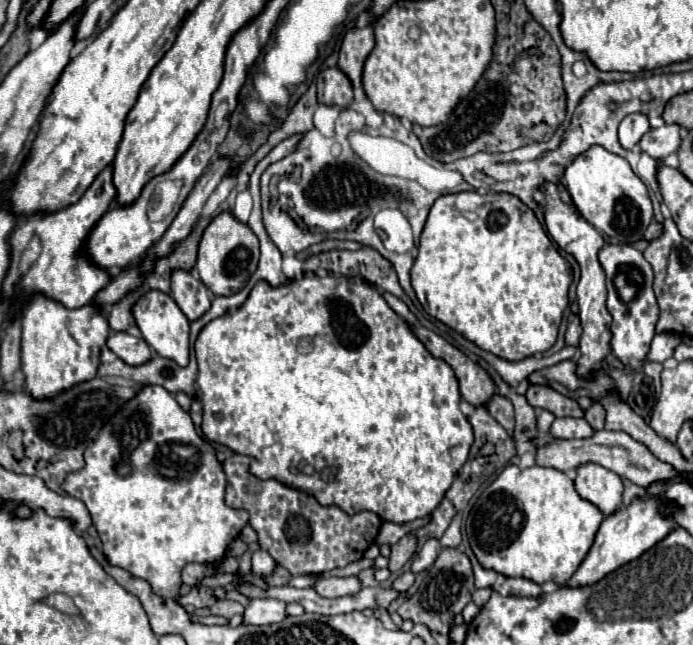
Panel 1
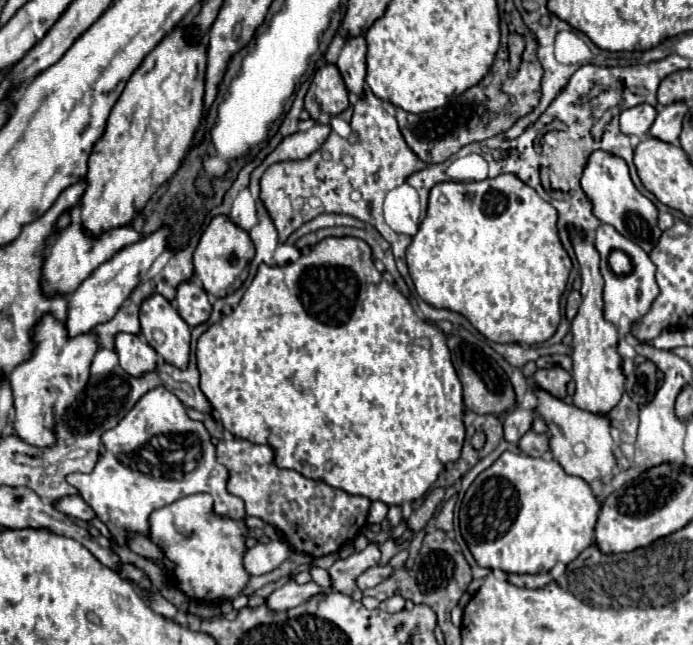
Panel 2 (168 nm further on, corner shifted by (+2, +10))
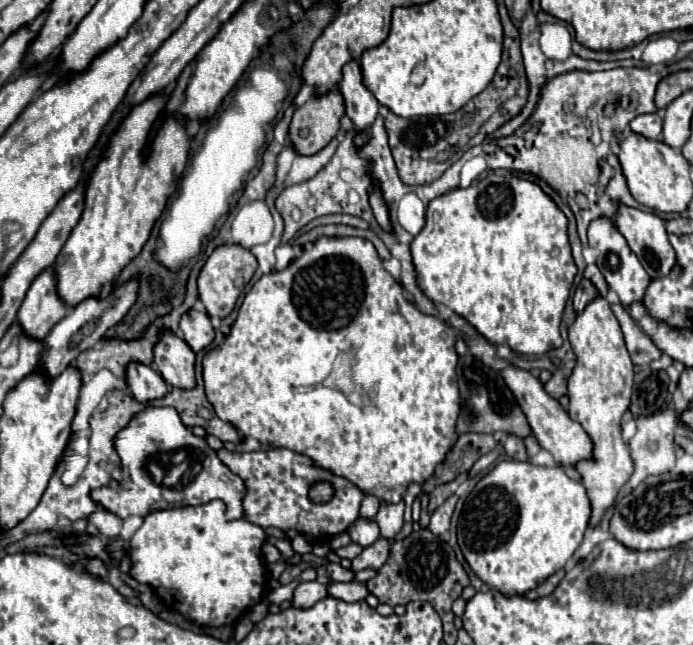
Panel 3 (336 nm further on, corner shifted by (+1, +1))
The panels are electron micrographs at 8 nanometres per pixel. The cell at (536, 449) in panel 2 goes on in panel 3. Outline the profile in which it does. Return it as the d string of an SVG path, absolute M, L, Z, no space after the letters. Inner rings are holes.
M509 435L505 439L505 453L517 461L529 461L529 455L527 455L527 449L525 449L525 443L521 437L517 435Z

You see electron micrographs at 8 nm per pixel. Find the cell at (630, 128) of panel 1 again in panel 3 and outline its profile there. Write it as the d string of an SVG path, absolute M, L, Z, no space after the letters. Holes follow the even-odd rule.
M657 113L637 115L629 123L629 127L631 127L633 133L637 133L637 135L641 135L645 139L653 139L653 141L657 141L661 137L661 125L663 125L663 121L661 121L661 117Z

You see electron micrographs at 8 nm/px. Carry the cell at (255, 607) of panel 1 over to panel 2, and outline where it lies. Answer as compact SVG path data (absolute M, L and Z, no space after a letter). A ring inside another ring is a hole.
M290 580L288 584L280 586L278 590L274 590L266 604L272 608L272 610L290 610L290 608L296 608L304 602L308 602L310 598L314 598L316 594L320 594L322 588L316 586L316 582L306 582L306 584L298 584L296 580Z

